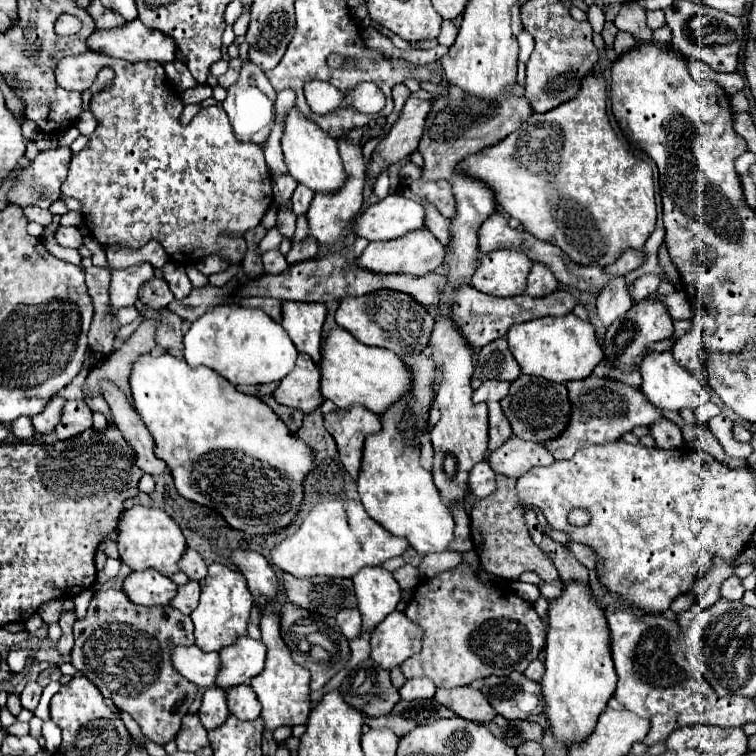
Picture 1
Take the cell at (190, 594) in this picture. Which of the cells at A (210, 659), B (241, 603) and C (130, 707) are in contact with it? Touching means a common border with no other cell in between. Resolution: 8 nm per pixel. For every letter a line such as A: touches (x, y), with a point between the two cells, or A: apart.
A: apart
B: touches (199, 598)
C: touches (178, 610)

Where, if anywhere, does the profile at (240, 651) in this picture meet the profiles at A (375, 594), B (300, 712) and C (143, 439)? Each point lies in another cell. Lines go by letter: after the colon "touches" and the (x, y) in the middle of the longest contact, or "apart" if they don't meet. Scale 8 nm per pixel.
A: apart
B: touches (264, 660)
C: apart

